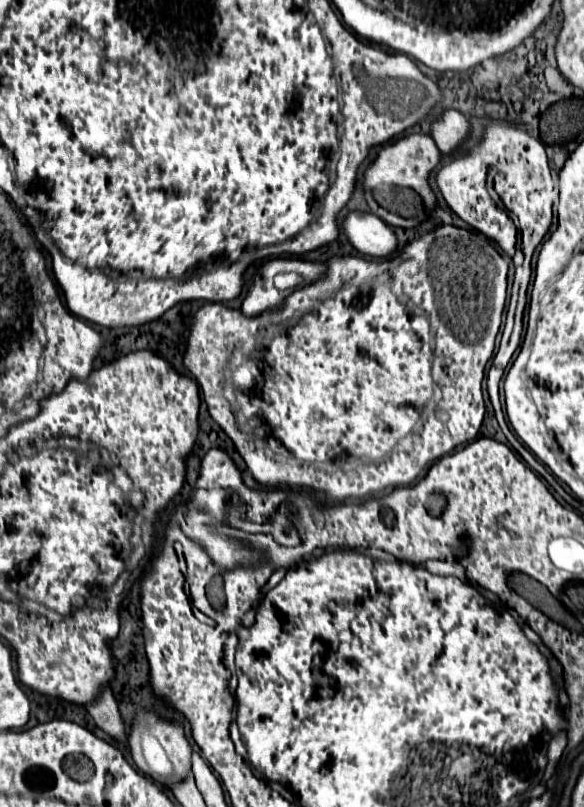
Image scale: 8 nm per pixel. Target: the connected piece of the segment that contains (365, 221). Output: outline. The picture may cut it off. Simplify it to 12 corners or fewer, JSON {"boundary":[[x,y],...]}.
{"boundary":[[367,212],[345,218],[349,242],[365,256],[389,258],[397,236]]}

